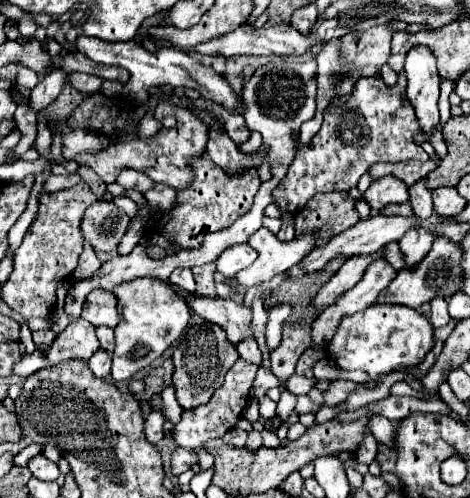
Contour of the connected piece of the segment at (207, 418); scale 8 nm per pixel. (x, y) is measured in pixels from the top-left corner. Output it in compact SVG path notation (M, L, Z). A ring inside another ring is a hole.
M237 358L237 362L225 374L223 386L211 396L211 400L207 404L203 404L203 406L197 406L193 410L183 412L183 418L177 424L173 438L175 438L175 442L181 448L189 448L189 450L199 452L199 466L203 470L207 470L207 468L213 466L213 458L211 458L211 454L207 454L205 442L211 440L211 438L221 438L225 432L229 432L231 428L235 428L235 424L241 418L241 412L243 412L243 408L245 408L245 404L249 400L249 392L251 392L253 380L255 380L255 372L257 372L255 364L243 362L243 358Z

